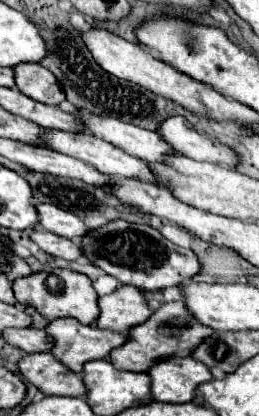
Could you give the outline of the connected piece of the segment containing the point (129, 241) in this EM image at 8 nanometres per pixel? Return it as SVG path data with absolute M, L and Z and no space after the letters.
M111 220L105 226L89 230L79 238L83 256L97 268L117 278L121 284L131 284L139 290L163 290L167 286L179 286L199 272L199 260L193 250L179 248L161 236L147 224L131 224L125 220Z

